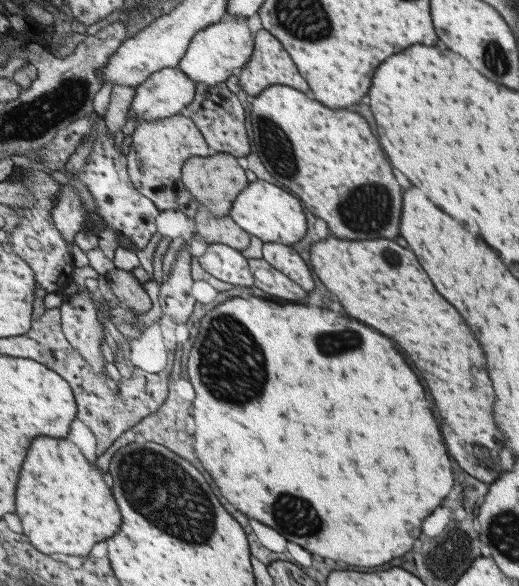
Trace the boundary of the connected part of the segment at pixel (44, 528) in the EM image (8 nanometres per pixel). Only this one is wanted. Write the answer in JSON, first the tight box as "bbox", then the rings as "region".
{"bbox":[18,438,122,556],"region":[[[36,438],[18,482],[18,512],[26,536],[44,554],[88,556],[94,544],[120,530],[122,514],[102,472],[67,438]]]}

